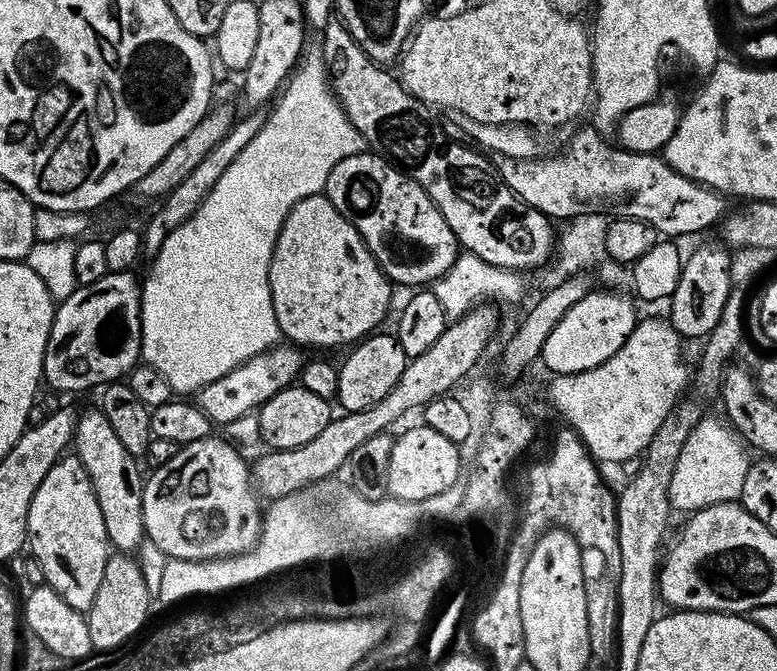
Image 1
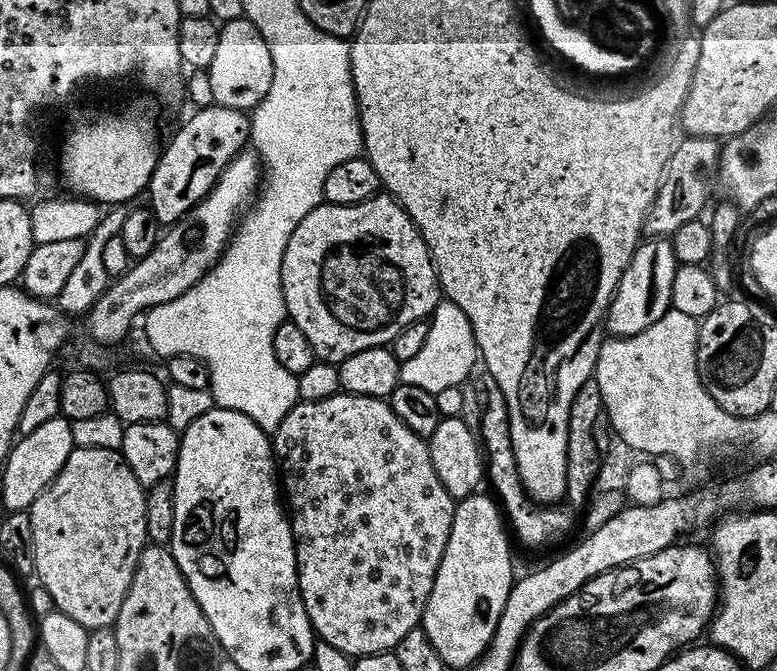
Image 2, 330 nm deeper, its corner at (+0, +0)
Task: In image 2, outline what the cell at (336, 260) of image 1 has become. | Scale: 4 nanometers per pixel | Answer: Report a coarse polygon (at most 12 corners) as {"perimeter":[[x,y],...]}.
{"perimeter":[[393,196],[325,202],[282,254],[317,361],[391,345],[442,299]]}

